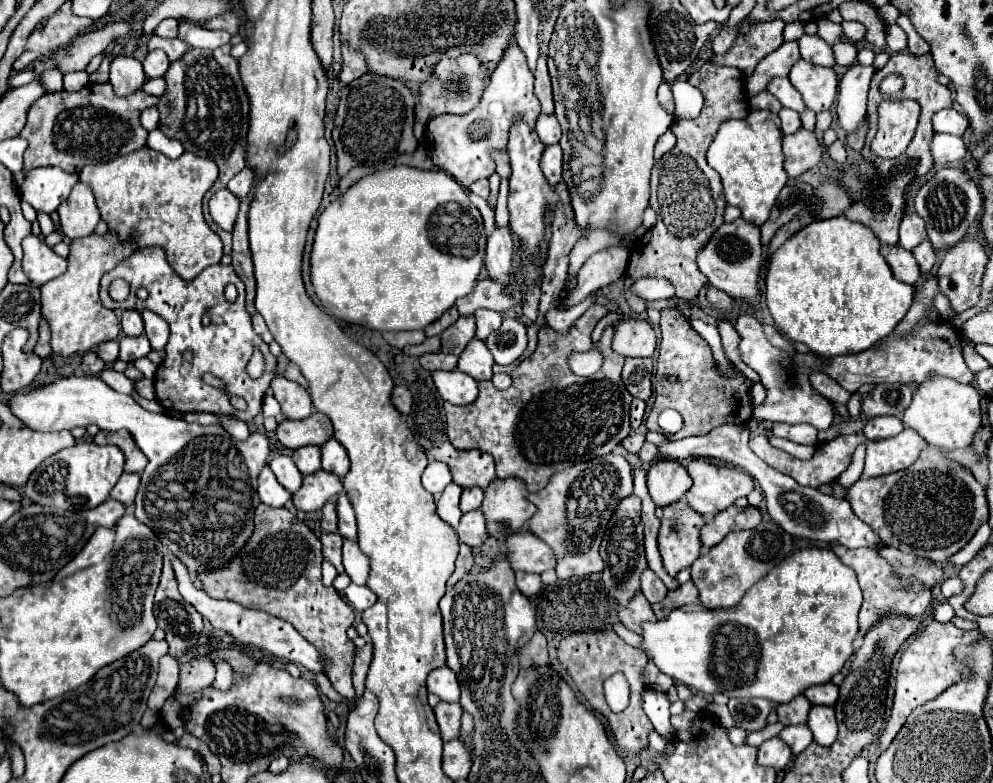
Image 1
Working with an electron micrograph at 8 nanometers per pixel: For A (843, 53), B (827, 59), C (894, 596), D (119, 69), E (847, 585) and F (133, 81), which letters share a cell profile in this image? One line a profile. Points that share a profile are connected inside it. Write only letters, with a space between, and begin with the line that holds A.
A
B
C
D F
E

